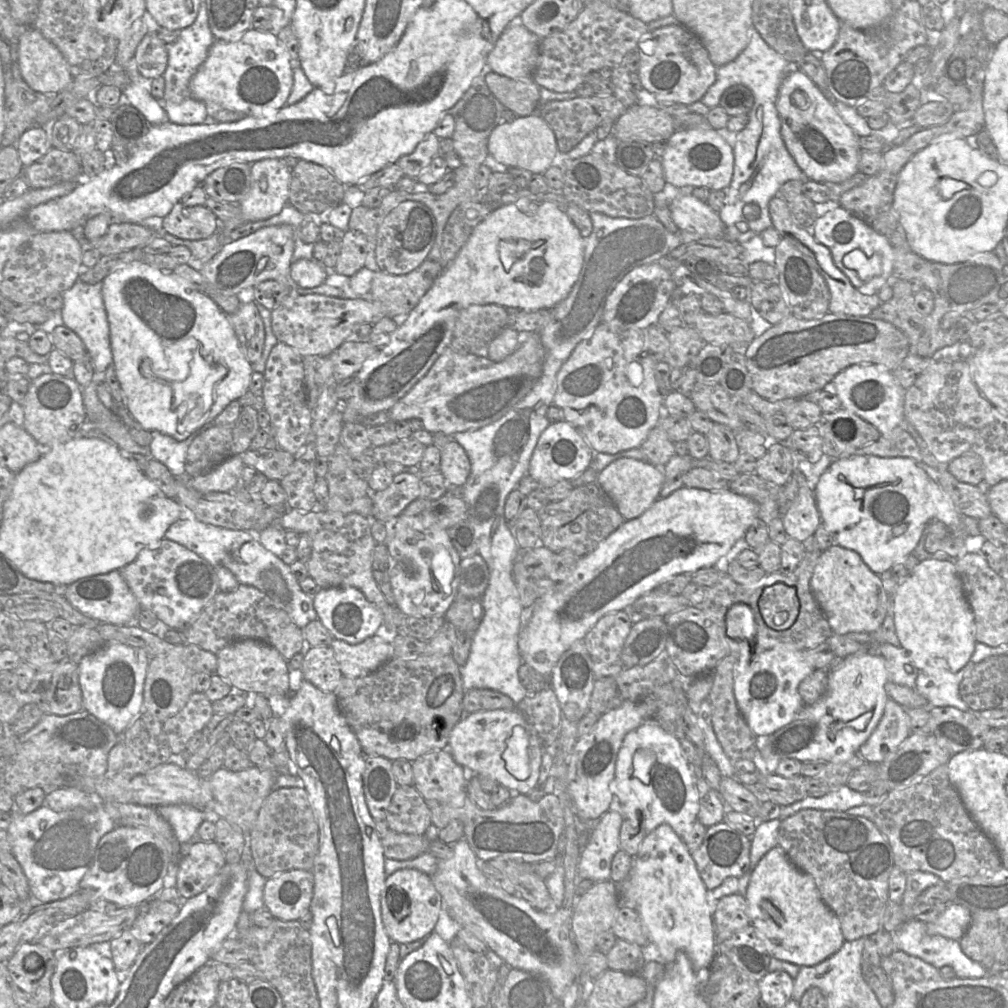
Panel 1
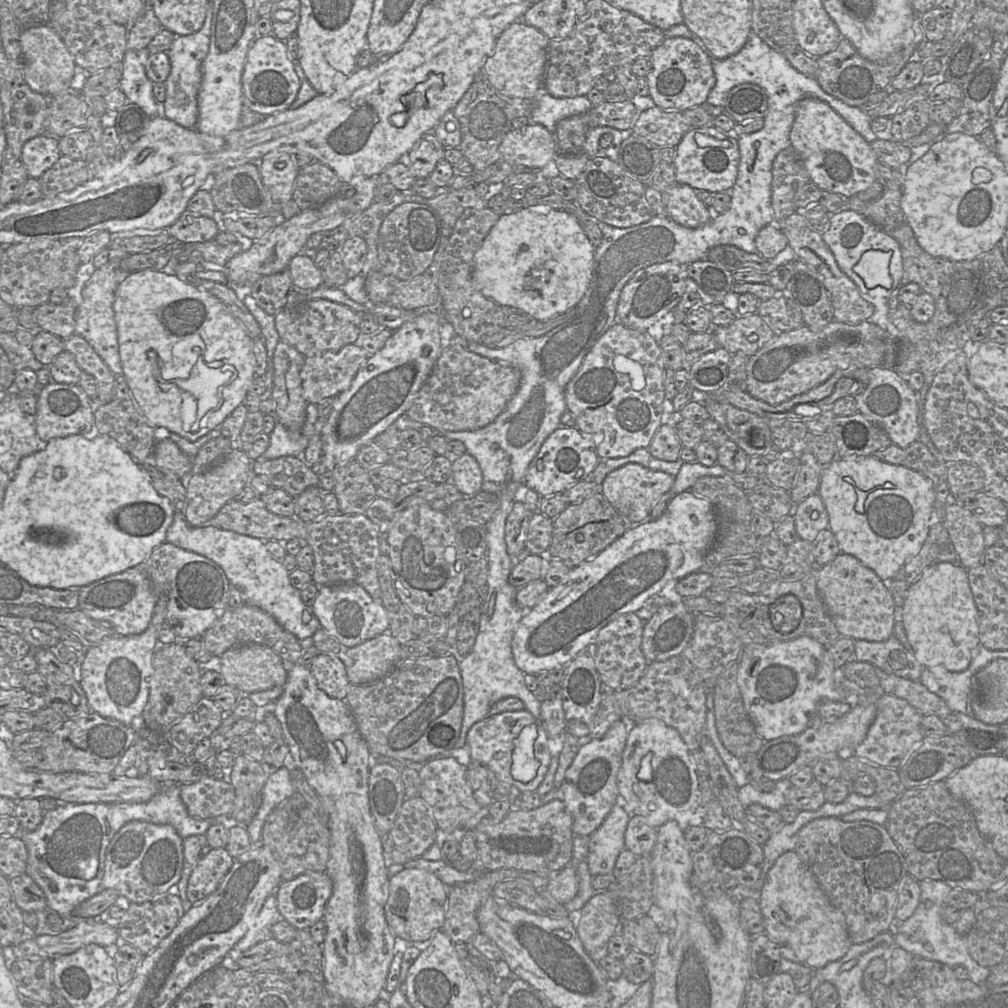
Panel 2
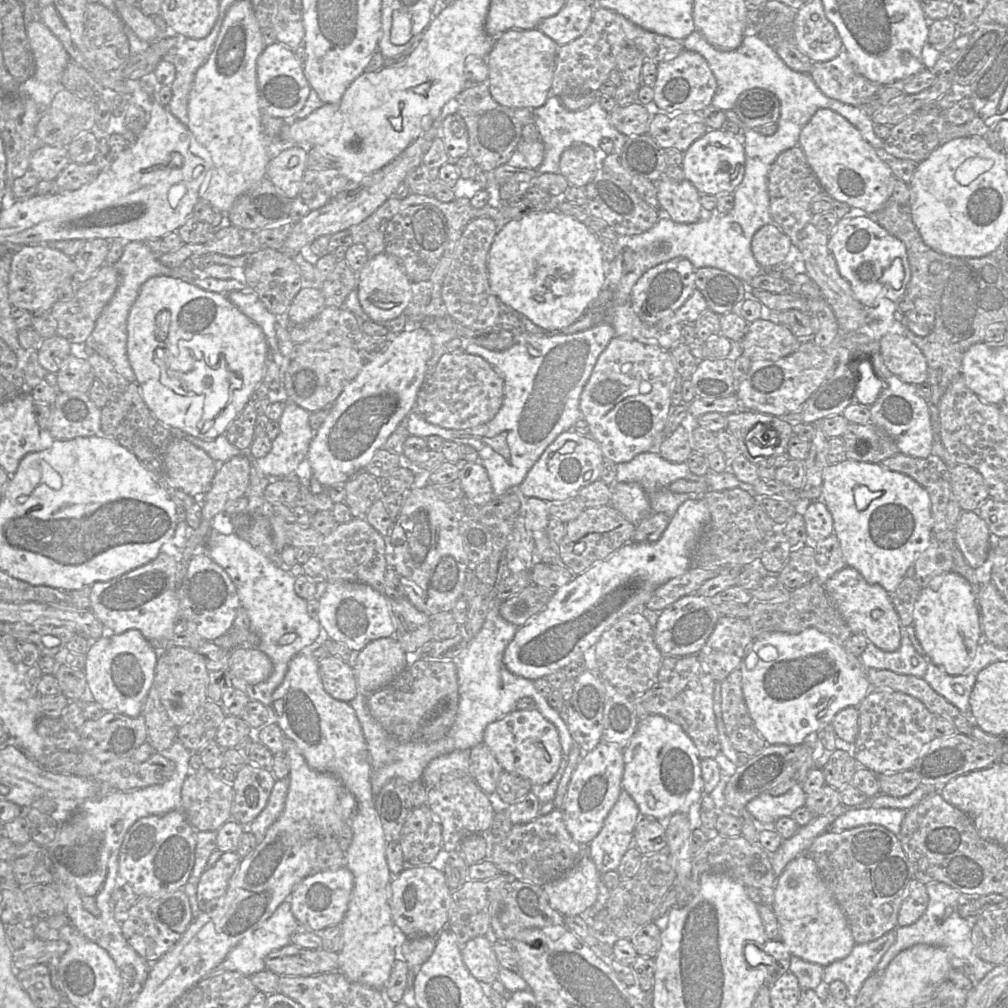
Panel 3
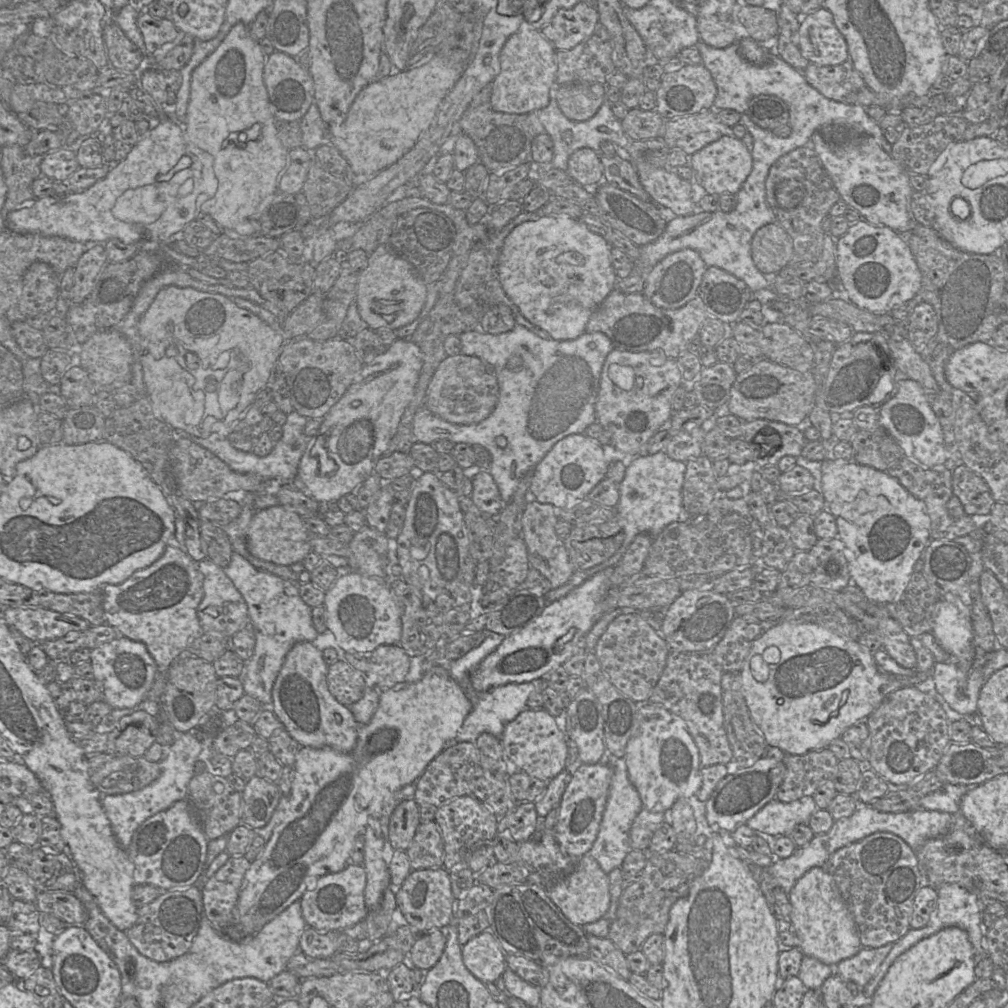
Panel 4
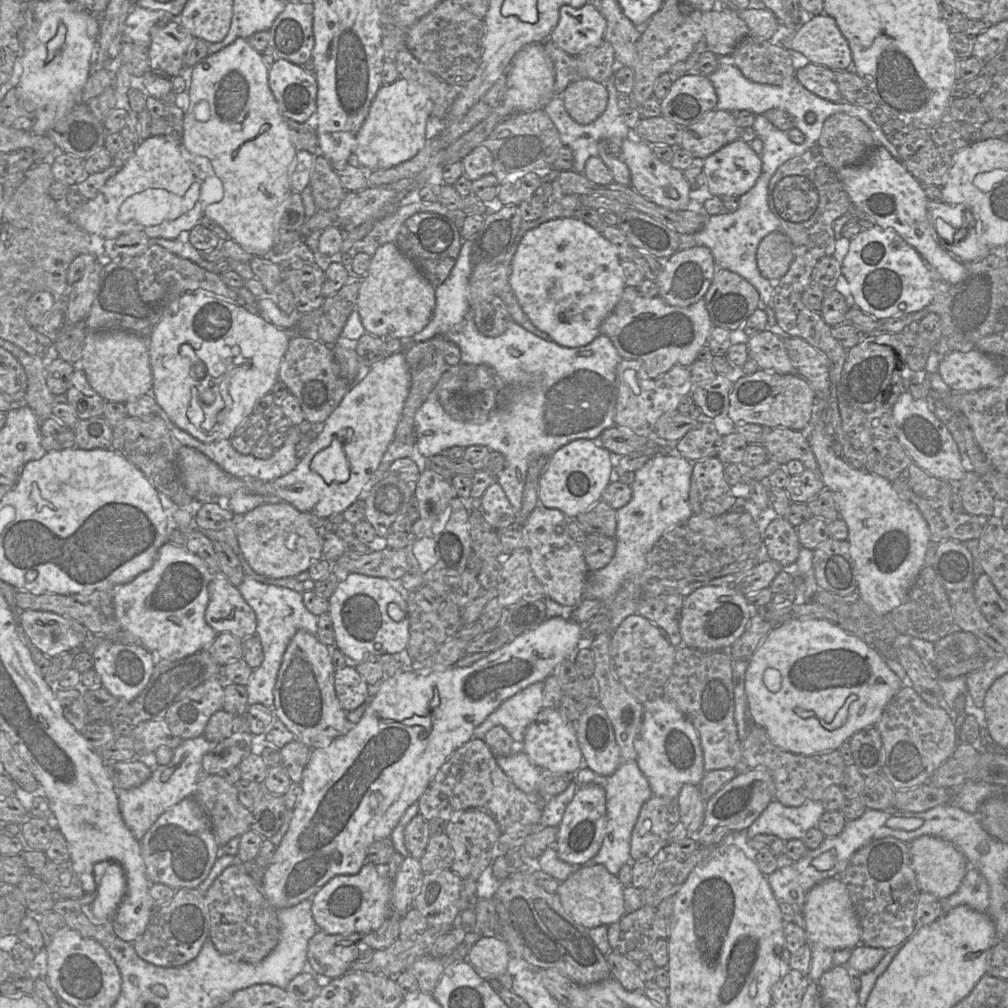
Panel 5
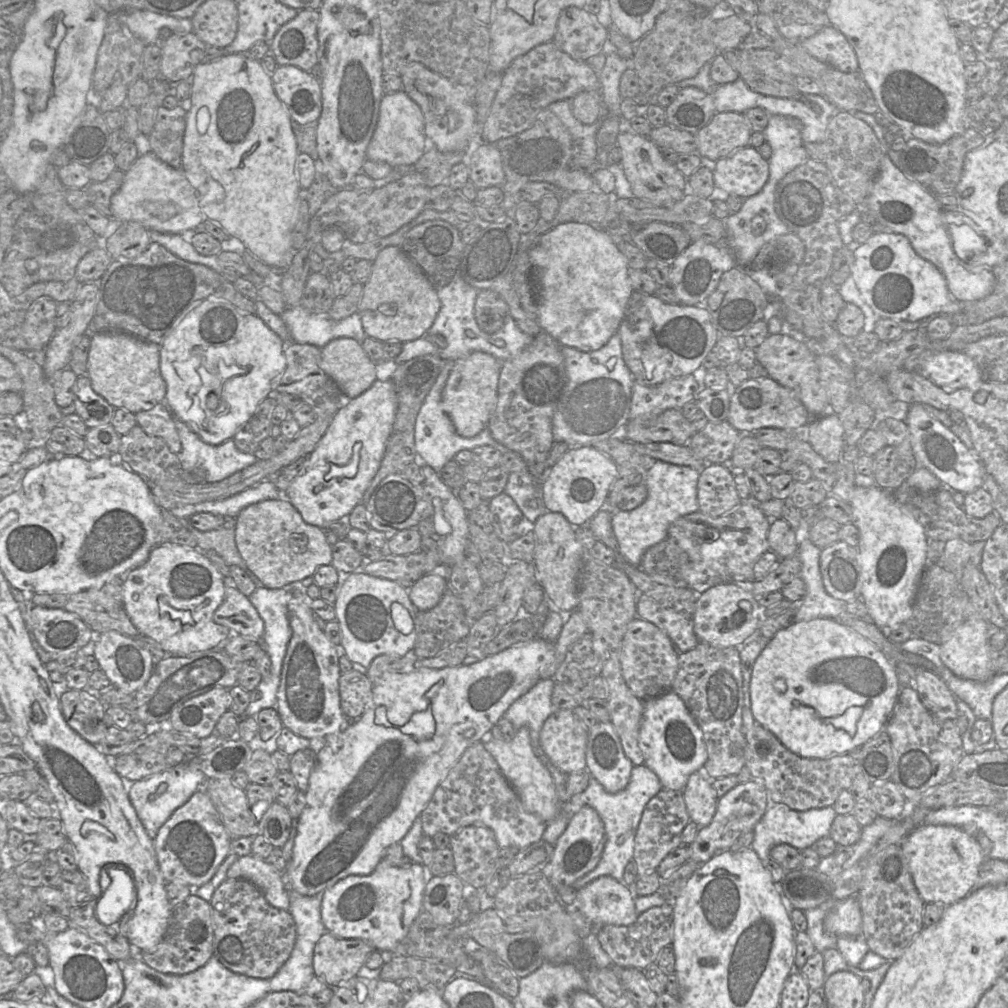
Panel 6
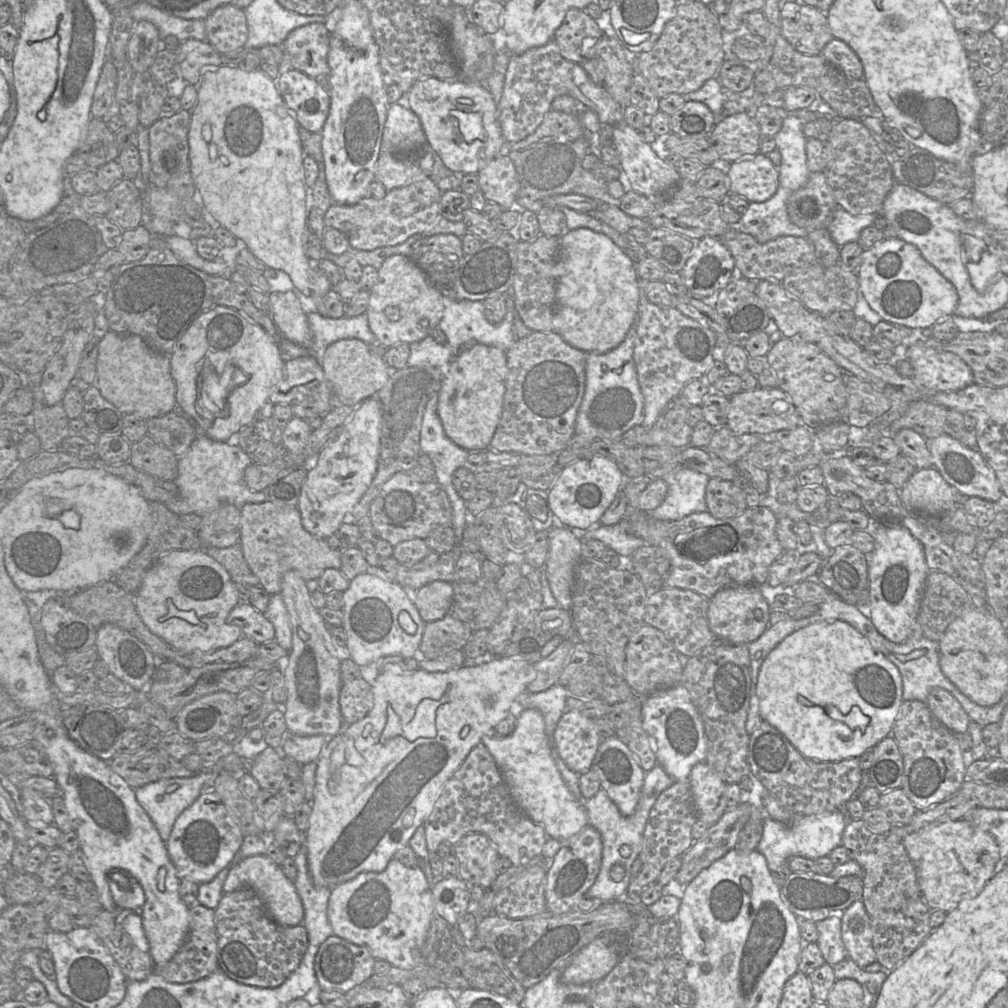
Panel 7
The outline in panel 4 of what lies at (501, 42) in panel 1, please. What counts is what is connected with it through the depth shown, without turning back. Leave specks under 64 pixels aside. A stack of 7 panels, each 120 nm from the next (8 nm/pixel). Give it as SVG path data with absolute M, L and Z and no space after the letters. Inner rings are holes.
M520 29L505 42L500 53L500 72L492 81L491 107L497 112L526 114L548 106L550 88L556 81L557 54L541 30Z

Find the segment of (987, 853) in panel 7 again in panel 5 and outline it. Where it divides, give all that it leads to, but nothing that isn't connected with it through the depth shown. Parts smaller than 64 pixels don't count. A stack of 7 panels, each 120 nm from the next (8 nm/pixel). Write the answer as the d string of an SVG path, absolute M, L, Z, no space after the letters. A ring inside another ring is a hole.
M921 836L908 846L912 868L921 892L944 899L959 888L967 870L967 860L952 843L934 836Z

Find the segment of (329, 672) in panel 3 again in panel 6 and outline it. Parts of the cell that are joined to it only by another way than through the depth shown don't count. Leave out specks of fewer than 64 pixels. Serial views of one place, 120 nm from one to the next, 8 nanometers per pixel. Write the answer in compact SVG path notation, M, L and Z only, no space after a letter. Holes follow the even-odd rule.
M354 669L339 678L341 710L347 718L360 718L366 711L372 694L369 677Z

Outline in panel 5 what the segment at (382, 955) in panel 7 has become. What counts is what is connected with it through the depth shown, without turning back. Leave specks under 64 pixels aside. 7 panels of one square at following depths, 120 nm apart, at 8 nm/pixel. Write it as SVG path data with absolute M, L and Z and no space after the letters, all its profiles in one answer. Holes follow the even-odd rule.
M412 856L404 858L393 881L388 876L379 875L373 863L365 863L355 875L333 877L311 897L313 919L320 931L329 934L368 933L377 930L388 917L390 909L397 910L403 916L411 908L413 899L420 891L423 874L420 861Z

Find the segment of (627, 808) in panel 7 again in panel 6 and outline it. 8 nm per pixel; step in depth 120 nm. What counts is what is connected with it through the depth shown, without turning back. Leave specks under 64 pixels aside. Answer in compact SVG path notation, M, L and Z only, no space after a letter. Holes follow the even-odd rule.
M601 721L589 728L586 763L590 775L612 794L626 788L634 766L626 757L613 724Z

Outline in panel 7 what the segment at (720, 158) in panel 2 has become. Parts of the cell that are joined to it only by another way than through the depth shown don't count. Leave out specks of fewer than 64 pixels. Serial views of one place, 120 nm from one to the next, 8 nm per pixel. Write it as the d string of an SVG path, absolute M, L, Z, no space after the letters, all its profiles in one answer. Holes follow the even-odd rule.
M764 154L731 163L727 173L730 193L750 202L765 202L777 191L779 171Z

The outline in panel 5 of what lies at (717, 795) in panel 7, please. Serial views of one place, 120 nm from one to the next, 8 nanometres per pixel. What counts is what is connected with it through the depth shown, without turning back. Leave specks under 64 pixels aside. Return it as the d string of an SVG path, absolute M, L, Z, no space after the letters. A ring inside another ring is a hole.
M685 784L678 796L677 801L680 810L680 822L685 826L690 836L694 836L702 827L705 816L705 801L699 787Z

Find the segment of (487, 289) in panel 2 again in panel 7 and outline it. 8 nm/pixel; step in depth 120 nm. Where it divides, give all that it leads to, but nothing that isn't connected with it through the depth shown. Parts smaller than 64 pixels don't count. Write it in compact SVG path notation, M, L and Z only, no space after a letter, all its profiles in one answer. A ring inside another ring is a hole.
M588 228L562 235L554 279L553 332L585 353L603 354L624 340L638 313L639 277L633 261L609 237Z

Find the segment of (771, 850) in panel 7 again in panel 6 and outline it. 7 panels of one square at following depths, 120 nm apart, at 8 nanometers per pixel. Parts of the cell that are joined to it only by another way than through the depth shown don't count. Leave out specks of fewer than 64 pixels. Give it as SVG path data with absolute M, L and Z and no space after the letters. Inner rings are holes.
M771 804L755 826L751 848L762 861L770 859L771 849L779 844L788 844L797 850L812 847L819 839L830 836L831 826L838 816L833 808L818 811L797 812L785 804Z

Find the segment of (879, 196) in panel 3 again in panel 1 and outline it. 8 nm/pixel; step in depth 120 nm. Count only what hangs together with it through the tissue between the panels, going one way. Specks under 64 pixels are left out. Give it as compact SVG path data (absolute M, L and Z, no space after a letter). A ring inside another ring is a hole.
M795 68L785 77L776 108L787 149L807 179L841 183L859 171L859 136L843 120L827 95L803 71Z

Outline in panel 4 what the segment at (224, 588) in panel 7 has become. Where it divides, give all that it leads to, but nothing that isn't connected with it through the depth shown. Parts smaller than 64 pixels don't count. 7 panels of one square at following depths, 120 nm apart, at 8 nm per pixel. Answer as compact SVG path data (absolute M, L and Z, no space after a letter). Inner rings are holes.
M176 542L167 545L163 555L152 566L137 571L121 584L105 585L101 589L106 624L116 629L119 637L144 643L158 671L167 671L178 657L186 654L189 644L204 633L197 614L198 605L203 598L203 575L198 562L179 548Z

